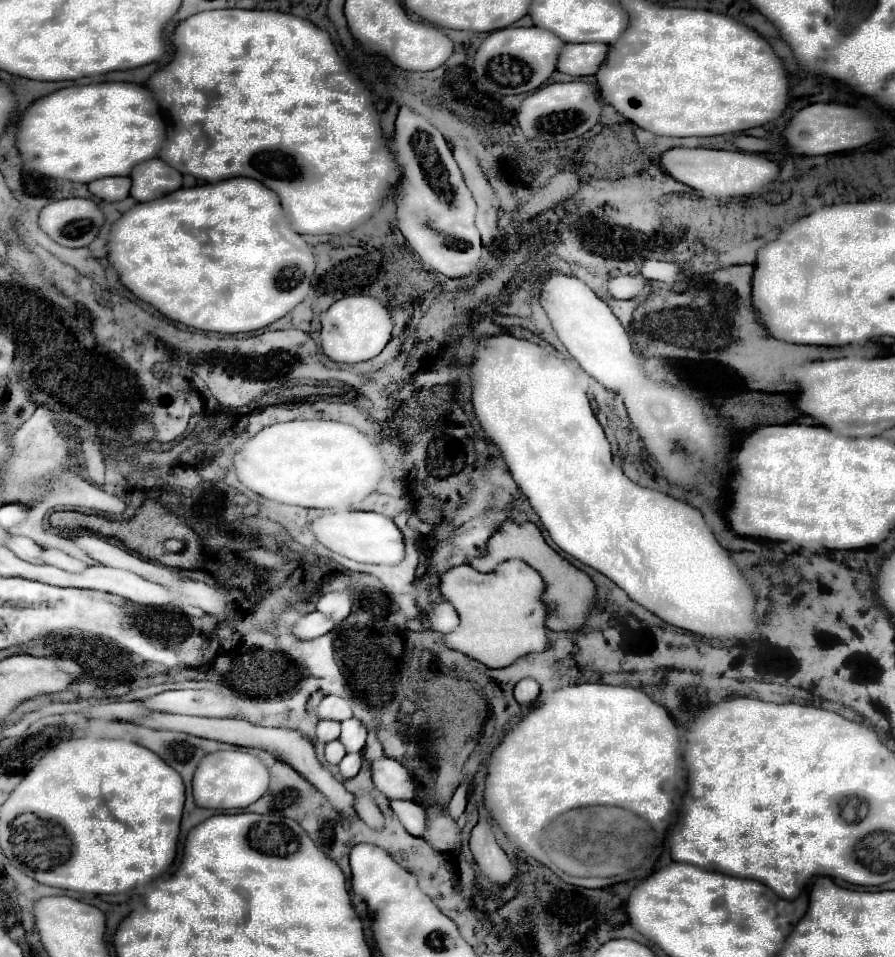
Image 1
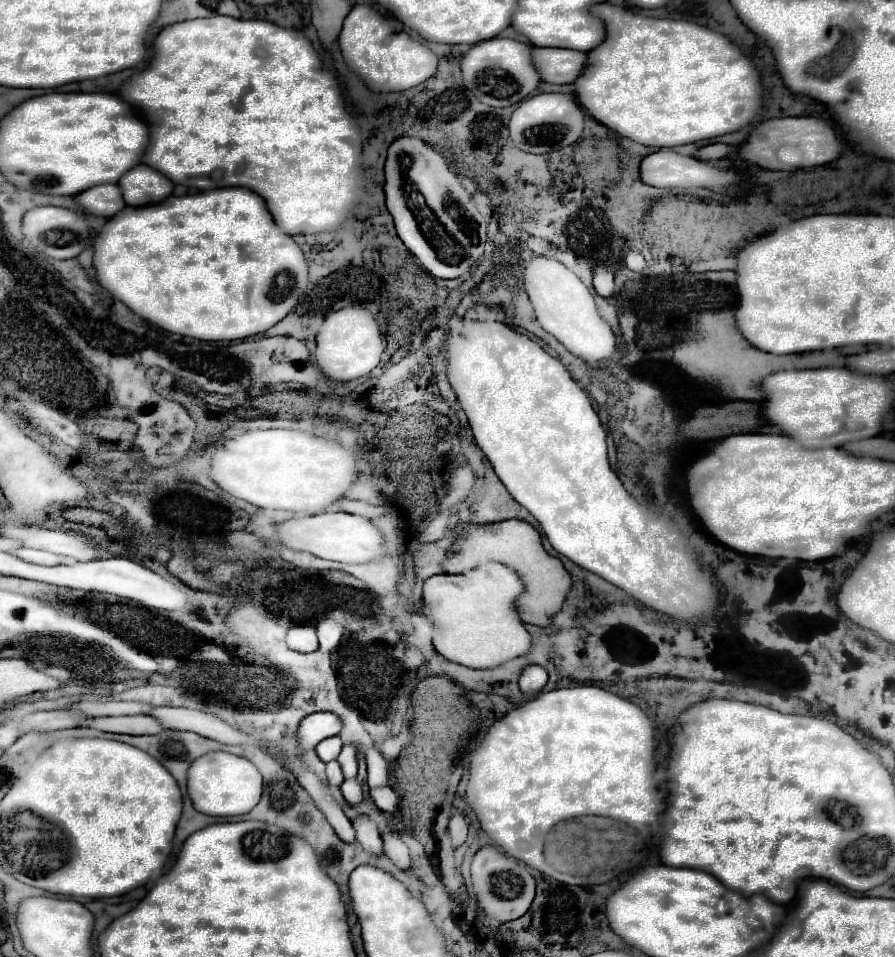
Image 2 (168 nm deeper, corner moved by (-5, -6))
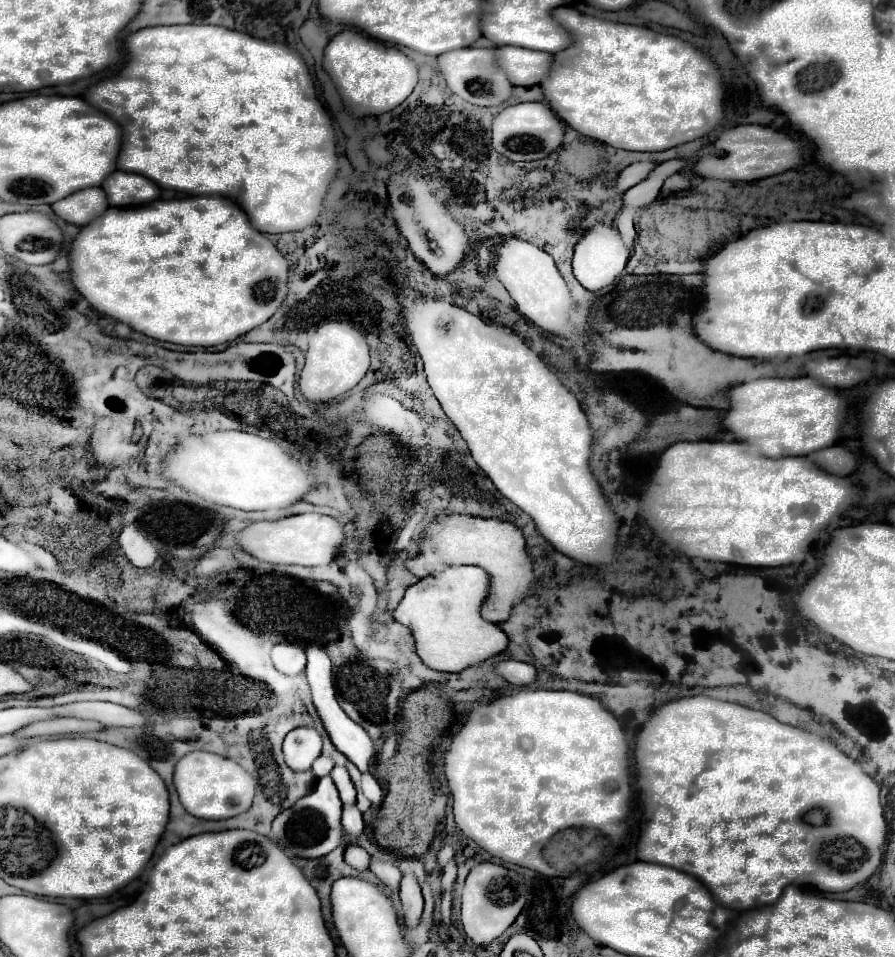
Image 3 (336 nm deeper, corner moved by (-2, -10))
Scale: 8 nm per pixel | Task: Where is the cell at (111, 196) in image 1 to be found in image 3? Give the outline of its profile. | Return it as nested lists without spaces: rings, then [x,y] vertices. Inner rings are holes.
[[[102,188],[78,190],[76,194],[70,194],[68,198],[62,198],[60,202],[52,204],[52,210],[60,220],[76,226],[84,226],[92,222],[106,208],[108,208],[108,200]]]

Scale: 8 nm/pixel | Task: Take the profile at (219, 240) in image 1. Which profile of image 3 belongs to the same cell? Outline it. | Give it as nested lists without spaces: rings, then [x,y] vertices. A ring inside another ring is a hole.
[[[188,196],[188,198],[172,198],[172,200],[156,200],[148,206],[136,206],[136,208],[108,208],[96,222],[90,222],[88,226],[82,226],[82,230],[72,240],[70,248],[70,278],[76,292],[80,292],[86,302],[98,310],[100,314],[106,314],[122,324],[128,324],[132,330],[160,340],[160,342],[172,342],[182,346],[216,346],[230,340],[236,340],[238,336],[244,336],[252,328],[264,324],[282,304],[288,292],[288,262],[284,256],[276,250],[276,246],[264,238],[246,218],[246,214],[240,210],[238,204],[228,202],[228,198],[222,196]]]

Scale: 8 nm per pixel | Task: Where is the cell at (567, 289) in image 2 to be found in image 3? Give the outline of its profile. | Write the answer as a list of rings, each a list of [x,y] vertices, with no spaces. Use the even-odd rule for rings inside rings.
[[[504,238],[496,248],[496,278],[504,284],[508,294],[514,298],[518,312],[526,316],[536,326],[566,336],[572,332],[570,326],[570,310],[576,308],[574,298],[568,292],[564,278],[560,276],[550,254],[540,250],[538,246],[520,240],[520,238]]]

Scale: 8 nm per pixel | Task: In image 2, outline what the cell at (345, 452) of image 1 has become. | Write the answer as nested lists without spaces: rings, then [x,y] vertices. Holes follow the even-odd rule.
[[[249,430],[241,436],[235,436],[215,452],[211,474],[225,492],[259,508],[281,508],[307,514],[315,514],[333,502],[343,500],[347,490],[359,480],[355,454],[347,446],[343,446],[339,440],[327,440],[301,430]]]

